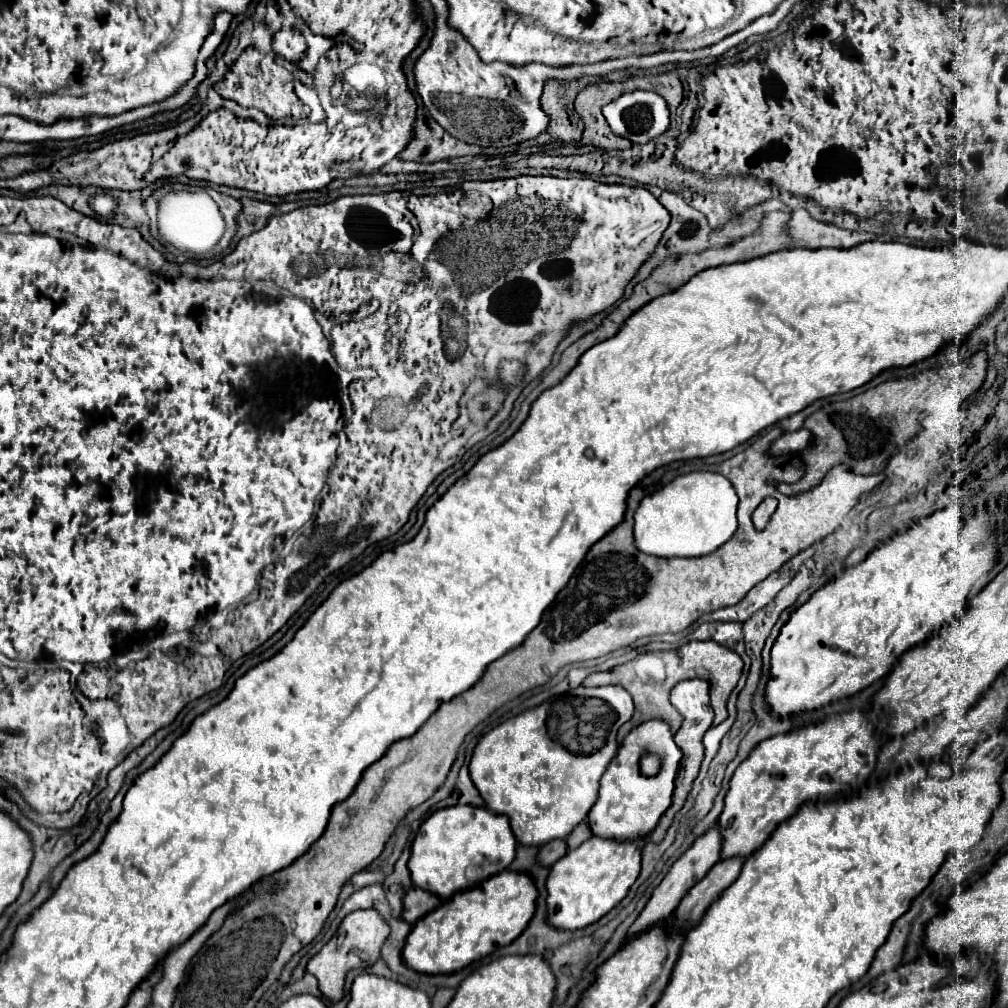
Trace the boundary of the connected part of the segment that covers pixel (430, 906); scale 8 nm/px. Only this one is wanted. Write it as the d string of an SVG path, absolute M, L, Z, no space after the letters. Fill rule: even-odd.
M412 888L404 896L404 914L402 918L408 920L408 924L416 924L420 918L424 918L428 912L436 910L442 904L442 900L436 894L430 894L420 888Z

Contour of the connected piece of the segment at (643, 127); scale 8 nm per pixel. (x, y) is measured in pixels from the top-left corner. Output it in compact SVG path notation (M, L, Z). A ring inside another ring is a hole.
M636 90L604 106L604 116L614 134L644 144L662 134L670 124L666 100L656 92Z

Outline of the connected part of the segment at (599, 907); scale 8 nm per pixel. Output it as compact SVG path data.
M592 836L576 850L570 850L564 858L560 858L548 876L548 922L556 928L576 930L584 928L604 914L608 914L628 892L634 880L640 874L642 848L646 838L634 840L610 840Z

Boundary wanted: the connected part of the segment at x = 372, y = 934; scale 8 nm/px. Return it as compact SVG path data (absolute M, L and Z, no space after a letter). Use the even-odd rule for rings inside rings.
M372 908L370 910L356 910L356 912L348 914L342 920L338 932L332 936L332 940L306 966L308 972L318 978L320 992L332 1002L342 1000L342 996L344 996L344 978L346 978L348 970L358 968L358 966L362 968L362 966L378 962L380 960L380 948L382 948L384 940L388 938L388 934L390 934L390 928L376 910L372 910ZM330 966L332 966L332 976L330 976Z

